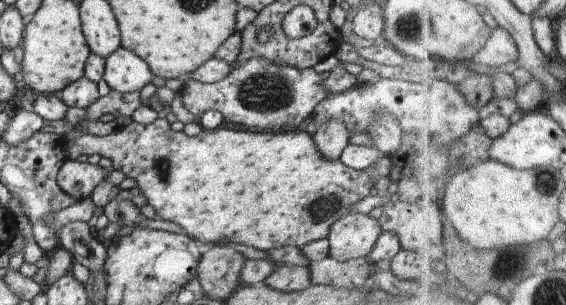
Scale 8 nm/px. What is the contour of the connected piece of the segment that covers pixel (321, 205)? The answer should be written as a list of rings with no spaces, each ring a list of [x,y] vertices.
[[[164,114],[148,124],[132,121],[109,135],[87,132],[67,143],[65,152],[69,160],[95,154],[111,159],[115,169],[137,181],[141,195],[154,207],[155,217],[173,221],[187,236],[201,243],[231,241],[261,251],[285,246],[302,248],[310,241],[326,238],[333,223],[351,212],[353,204],[365,199],[375,185],[375,173],[370,173],[371,169],[356,170],[341,163],[339,158],[327,159],[306,131],[253,132],[219,126],[189,137],[184,131],[171,130]]]

